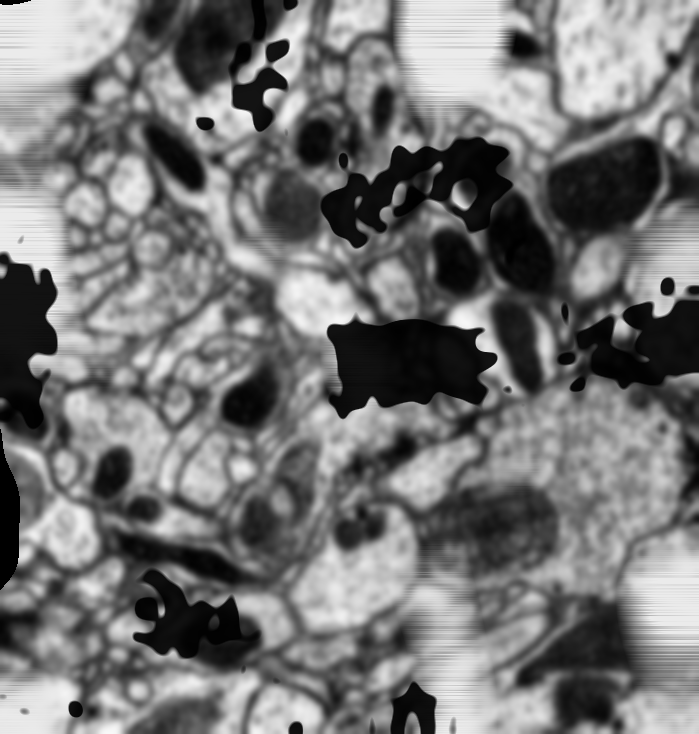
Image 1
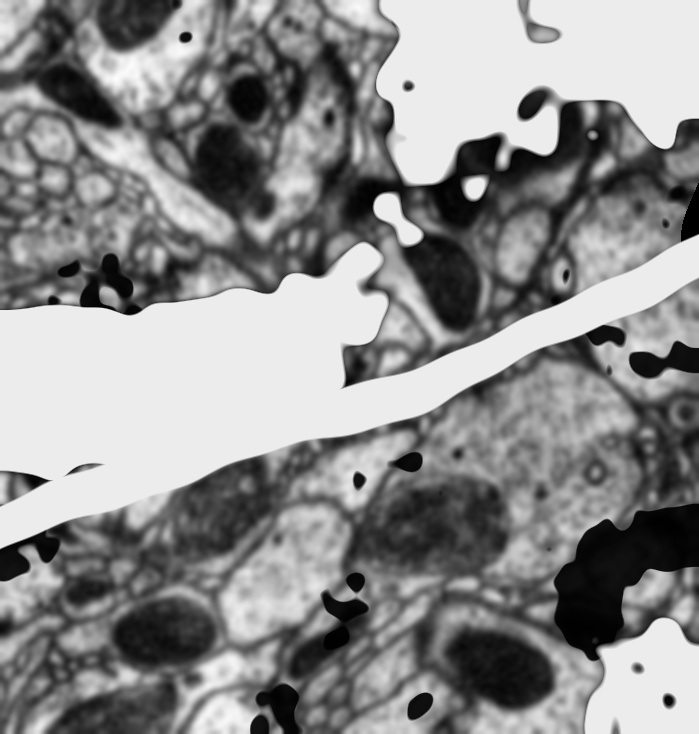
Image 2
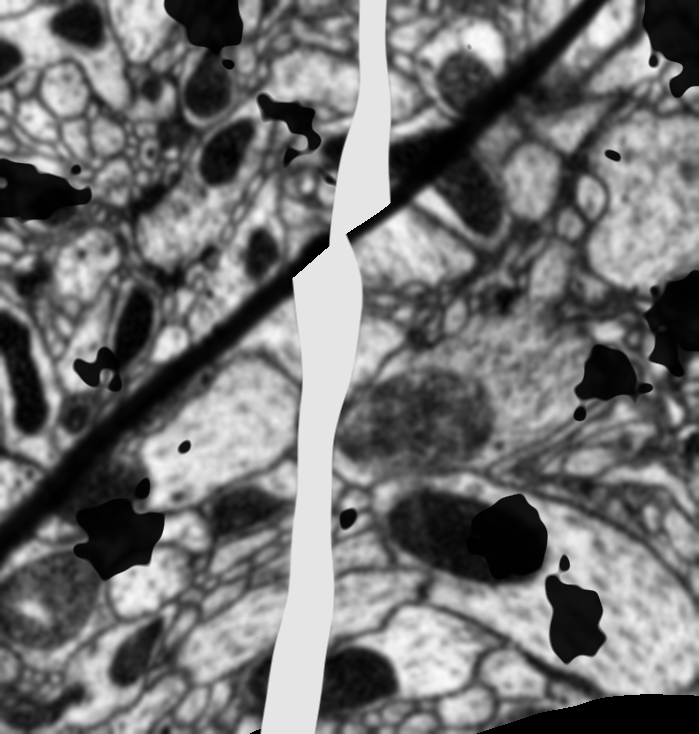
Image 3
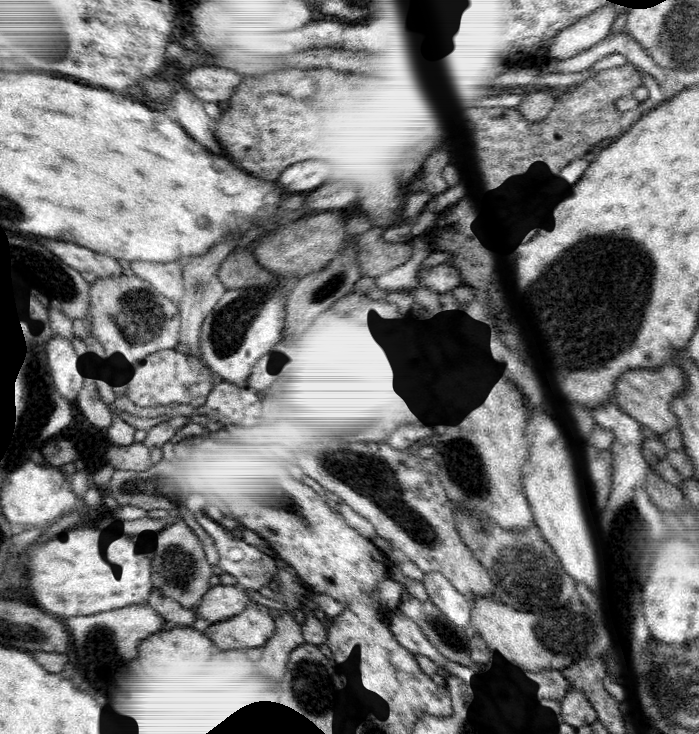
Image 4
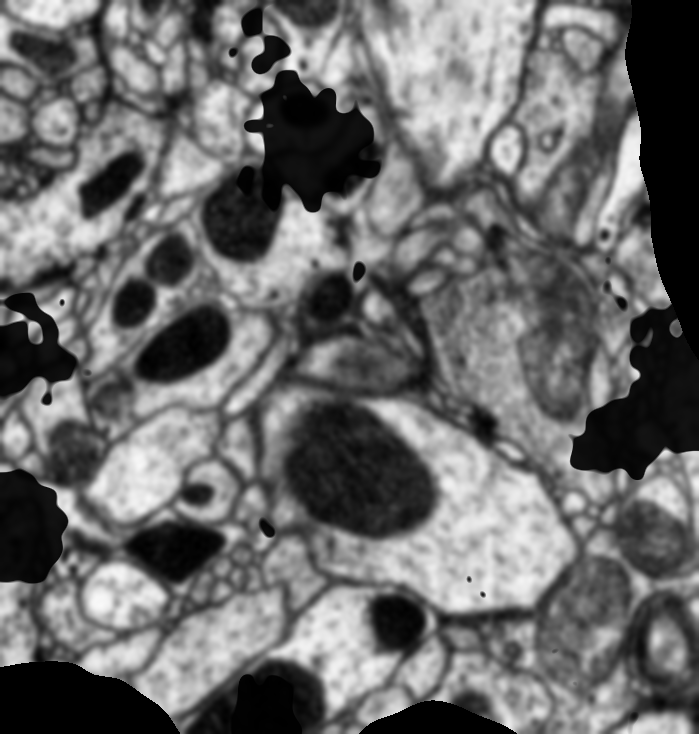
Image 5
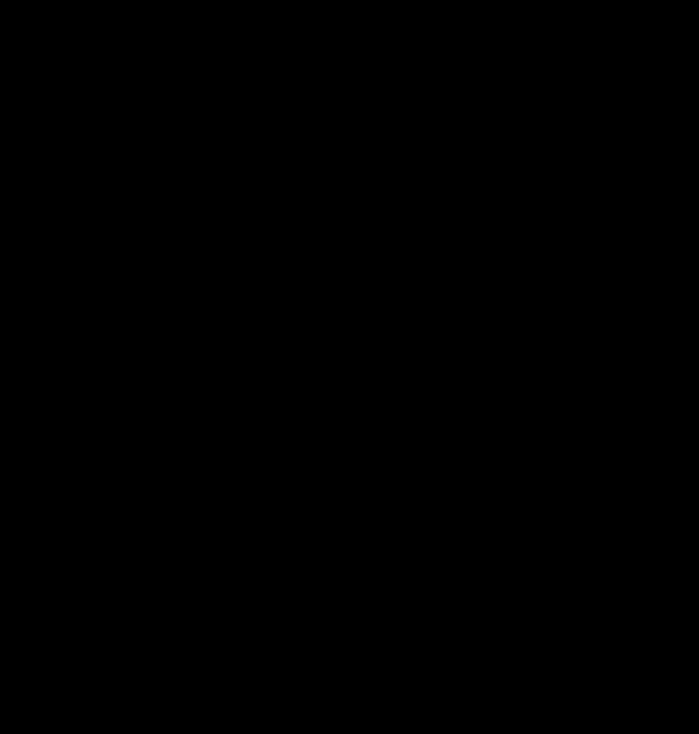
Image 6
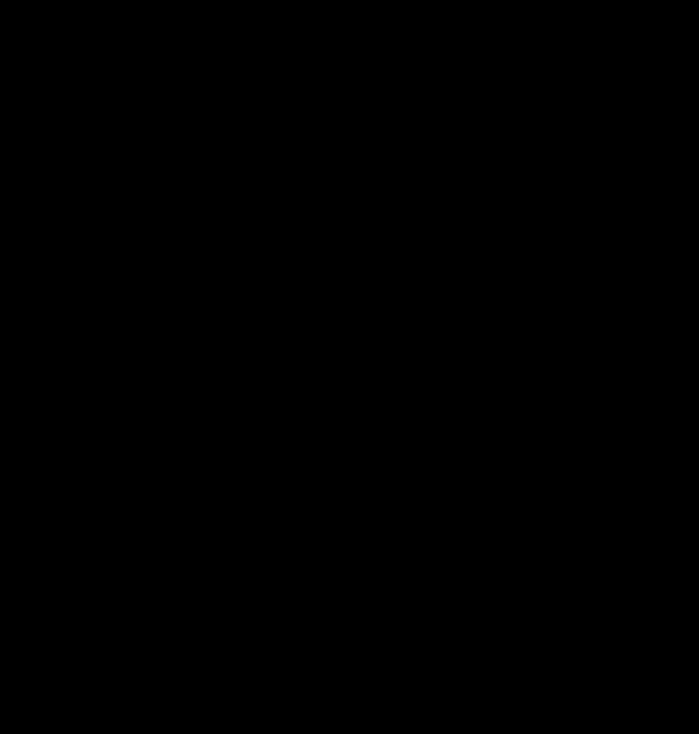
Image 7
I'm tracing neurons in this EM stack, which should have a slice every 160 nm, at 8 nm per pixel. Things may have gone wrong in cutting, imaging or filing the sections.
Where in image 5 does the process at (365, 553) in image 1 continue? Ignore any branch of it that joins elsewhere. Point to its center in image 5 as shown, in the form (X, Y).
(144, 472)

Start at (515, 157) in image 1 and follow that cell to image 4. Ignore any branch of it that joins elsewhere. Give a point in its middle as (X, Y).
(127, 317)

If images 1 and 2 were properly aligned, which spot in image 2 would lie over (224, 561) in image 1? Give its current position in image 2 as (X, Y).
(180, 555)

